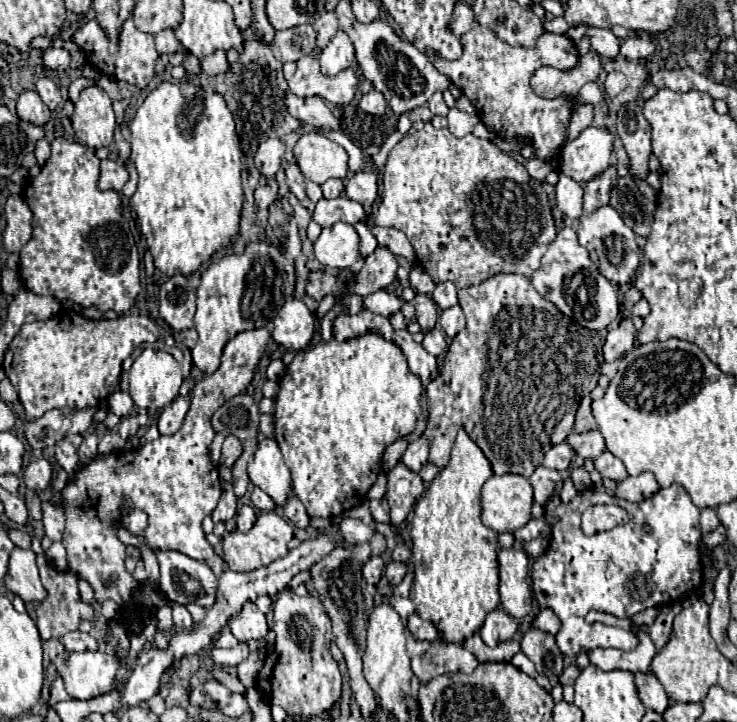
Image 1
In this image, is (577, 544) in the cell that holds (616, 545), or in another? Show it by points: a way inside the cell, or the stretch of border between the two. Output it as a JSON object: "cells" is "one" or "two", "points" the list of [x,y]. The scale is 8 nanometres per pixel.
{"cells":"one","points":[[585,541]]}

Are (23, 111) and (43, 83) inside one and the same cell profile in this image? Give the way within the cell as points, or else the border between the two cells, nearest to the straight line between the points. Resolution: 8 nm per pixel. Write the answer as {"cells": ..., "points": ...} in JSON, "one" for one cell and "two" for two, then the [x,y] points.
{"cells":"two","points":[[35,91],[40,95],[40,98],[42,98],[42,102],[44,102],[44,104],[46,104],[46,106],[48,106],[48,108],[55,113]]}

